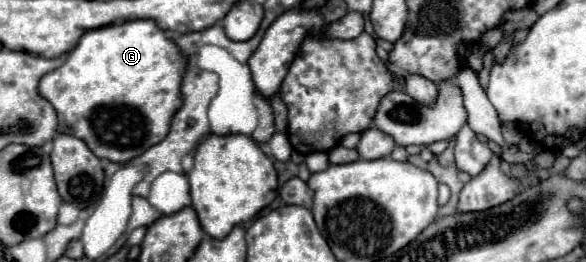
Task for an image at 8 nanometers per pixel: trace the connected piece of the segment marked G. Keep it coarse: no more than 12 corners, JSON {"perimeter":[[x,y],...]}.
{"perimeter":[[155,20],[45,74],[59,134],[127,164],[167,136],[187,56]]}

